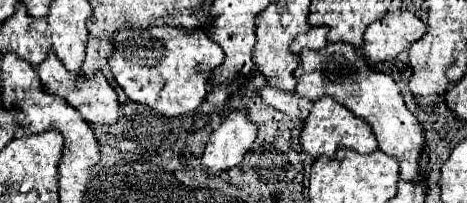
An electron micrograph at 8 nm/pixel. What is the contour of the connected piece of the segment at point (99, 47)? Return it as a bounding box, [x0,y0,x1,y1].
[82,38,114,76]

